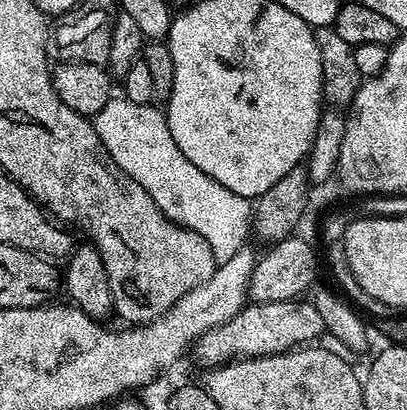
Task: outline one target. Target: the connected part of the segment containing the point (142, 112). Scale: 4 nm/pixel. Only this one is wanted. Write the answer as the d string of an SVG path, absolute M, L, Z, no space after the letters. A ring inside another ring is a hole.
M125 95L111 96L110 101L104 103L104 111L92 118L96 135L100 135L100 143L110 154L111 162L152 195L156 207L168 220L203 237L208 247L212 247L215 262L232 259L232 255L247 244L251 202L204 175L204 171L176 147L165 112L156 106L132 103Z

